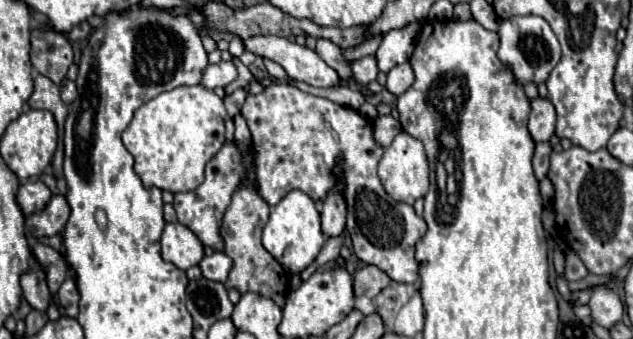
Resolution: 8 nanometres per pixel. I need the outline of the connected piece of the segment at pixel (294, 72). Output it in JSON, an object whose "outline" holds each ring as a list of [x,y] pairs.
{"outline":[[[254,36],[244,40],[246,50],[256,56],[270,58],[278,62],[290,78],[306,82],[318,88],[336,88],[340,86],[340,76],[330,68],[314,50],[290,42],[282,36]]]}

